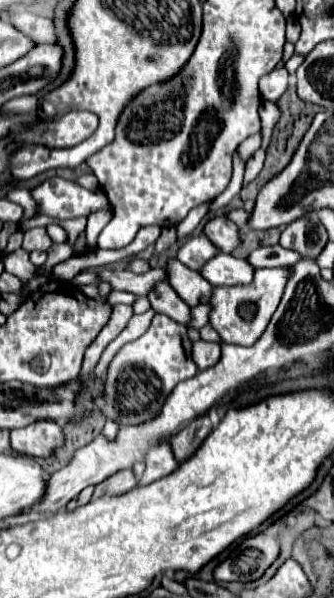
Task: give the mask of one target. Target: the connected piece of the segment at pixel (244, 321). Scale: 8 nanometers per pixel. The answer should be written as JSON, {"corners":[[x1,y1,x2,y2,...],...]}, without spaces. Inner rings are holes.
{"corners":[[274,267,274,269,256,269,250,285,238,287,214,287,214,295,210,299,212,313,210,325,216,329,224,343,250,347,258,341,258,335,266,329,270,315,276,311,282,291,286,289,286,279,290,277,290,267]]}

